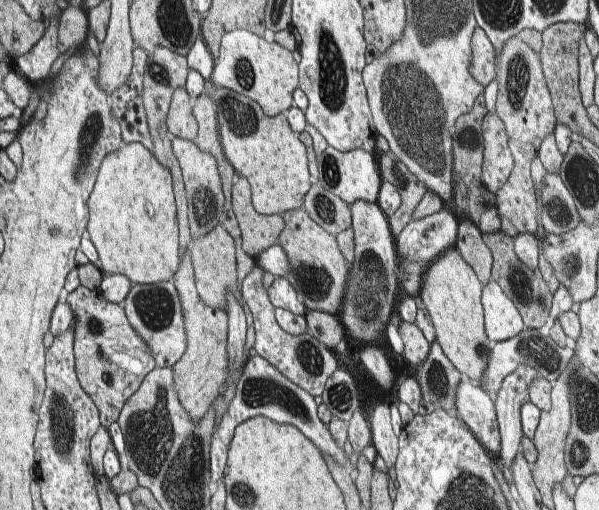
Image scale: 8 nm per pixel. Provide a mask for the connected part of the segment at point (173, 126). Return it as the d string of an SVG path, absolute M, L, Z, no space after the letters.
M176 88L167 116L167 126L173 137L196 142L198 124L192 113L193 100L186 88Z

